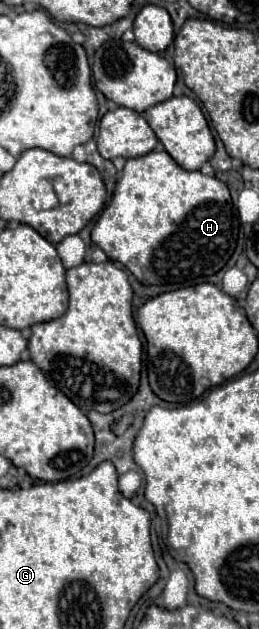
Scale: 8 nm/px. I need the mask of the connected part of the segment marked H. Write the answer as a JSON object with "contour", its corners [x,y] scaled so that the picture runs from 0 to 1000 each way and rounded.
{"contour":[[[575,242],[483,258],[467,286],[390,337],[351,369],[351,382],[429,413],[475,420],[544,452],[737,455],[761,448],[761,442],[799,442],[876,420],[907,397],[915,369],[923,350],[915,340],[900,340],[900,321],[869,289],[838,286],[830,280],[792,280],[768,270],[707,270],[645,242]]]}

